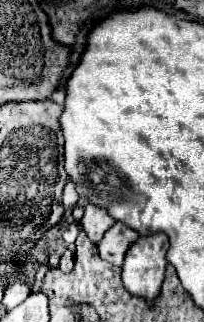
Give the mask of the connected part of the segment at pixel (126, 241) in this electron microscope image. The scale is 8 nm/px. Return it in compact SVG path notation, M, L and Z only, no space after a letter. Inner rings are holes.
M115 223L113 227L107 229L107 233L103 235L103 241L97 245L99 253L105 261L113 263L113 265L121 265L125 251L129 249L129 245L139 237L139 233L135 229L129 229L127 225Z

